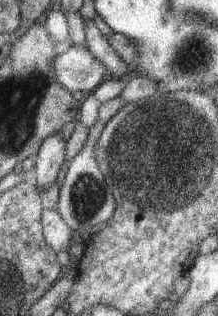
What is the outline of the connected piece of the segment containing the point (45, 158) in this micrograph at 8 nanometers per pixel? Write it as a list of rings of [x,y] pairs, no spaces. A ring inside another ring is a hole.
[[[60,131],[48,136],[40,146],[34,162],[36,189],[40,186],[52,185],[58,176],[58,170],[64,161],[65,141]]]

